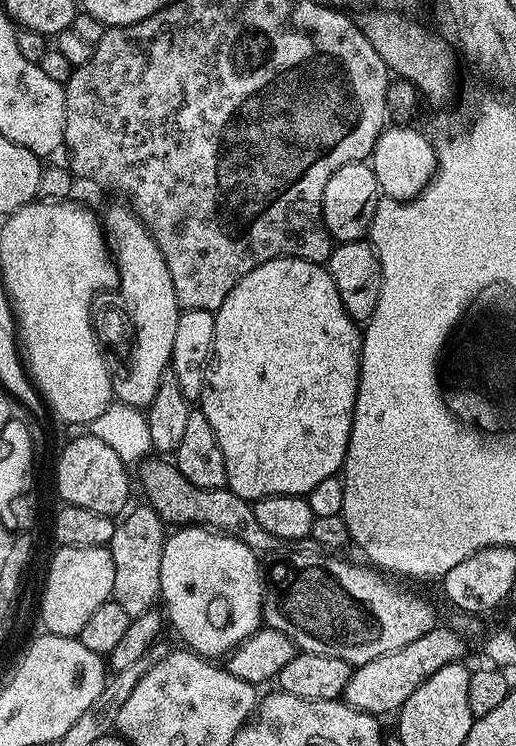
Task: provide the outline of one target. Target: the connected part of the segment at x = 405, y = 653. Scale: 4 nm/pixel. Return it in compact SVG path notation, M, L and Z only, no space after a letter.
M433 626L422 638L414 638L410 646L402 646L402 650L390 650L390 654L382 654L378 658L370 658L370 662L353 667L350 682L346 682L343 701L351 708L369 712L371 716L384 718L387 712L399 713L400 707L422 686L422 682L430 680L438 669L465 659L469 641L451 626Z

